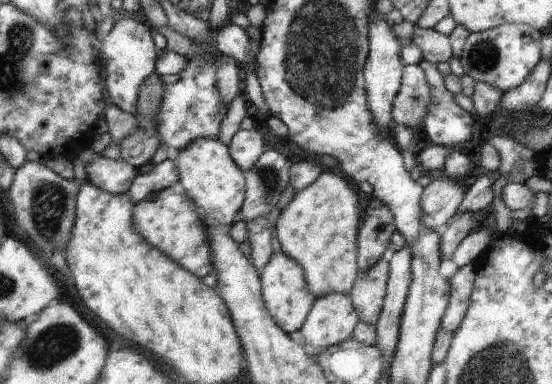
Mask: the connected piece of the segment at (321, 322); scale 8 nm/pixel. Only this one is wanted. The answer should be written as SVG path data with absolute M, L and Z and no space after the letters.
M326 294L315 298L301 326L305 347L313 356L351 338L359 321L349 294Z

